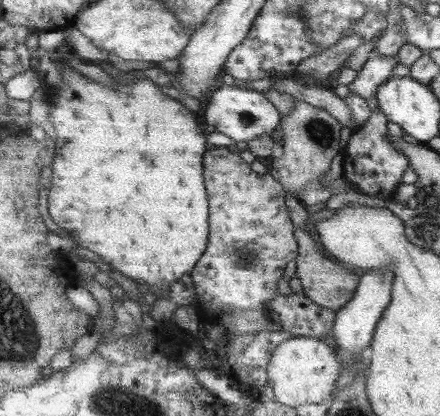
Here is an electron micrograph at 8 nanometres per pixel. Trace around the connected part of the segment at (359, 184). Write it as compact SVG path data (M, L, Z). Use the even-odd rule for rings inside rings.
M378 105L369 119L355 133L352 133L343 155L343 175L354 183L359 191L383 200L392 200L397 187L401 185L403 173L409 169L408 157L403 155L390 141L387 135L386 113Z

